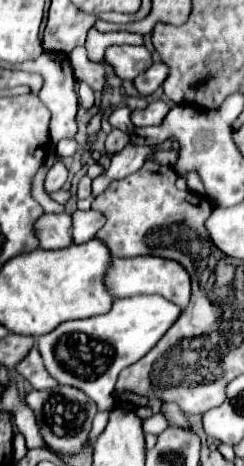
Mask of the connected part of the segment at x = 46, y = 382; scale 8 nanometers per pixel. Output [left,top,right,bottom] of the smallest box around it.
[18,348,58,390]

